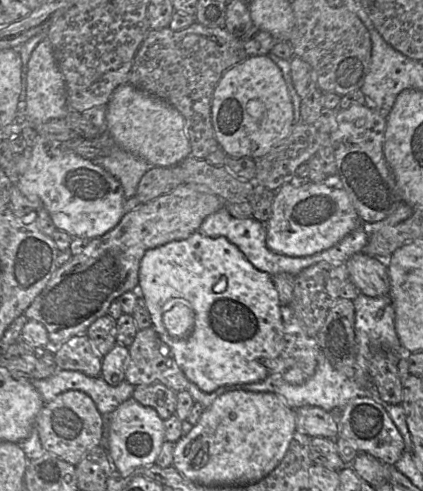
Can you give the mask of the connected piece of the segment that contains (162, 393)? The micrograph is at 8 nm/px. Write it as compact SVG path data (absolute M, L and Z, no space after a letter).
M163 384L135 386L132 397L140 404L154 408L163 420L175 413L176 392Z

